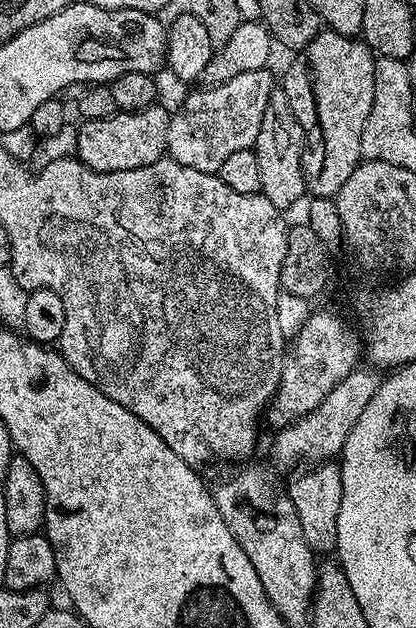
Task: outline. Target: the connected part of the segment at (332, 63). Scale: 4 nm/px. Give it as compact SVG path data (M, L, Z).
M324 29L314 37L314 41L310 41L310 45L295 52L291 58L292 64L284 75L282 86L290 101L290 109L304 130L306 146L300 162L304 170L304 182L313 196L334 197L362 161L362 129L374 105L374 65L377 56L363 38L340 35L337 31Z

